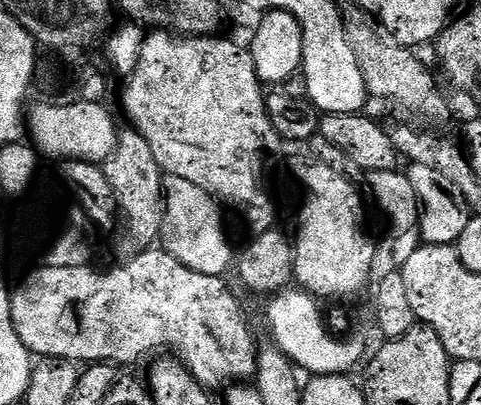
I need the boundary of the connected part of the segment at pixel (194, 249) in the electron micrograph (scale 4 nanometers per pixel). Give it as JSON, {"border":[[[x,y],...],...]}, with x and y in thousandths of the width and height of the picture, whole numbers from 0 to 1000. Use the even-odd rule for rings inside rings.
{"border":[[[351,435],[343,444],[341,528],[333,600],[374,652],[424,681],[470,679],[486,644],[480,610],[470,600],[462,560],[459,514],[447,491],[376,440]],[[349,464],[360,467],[349,474]]]}

